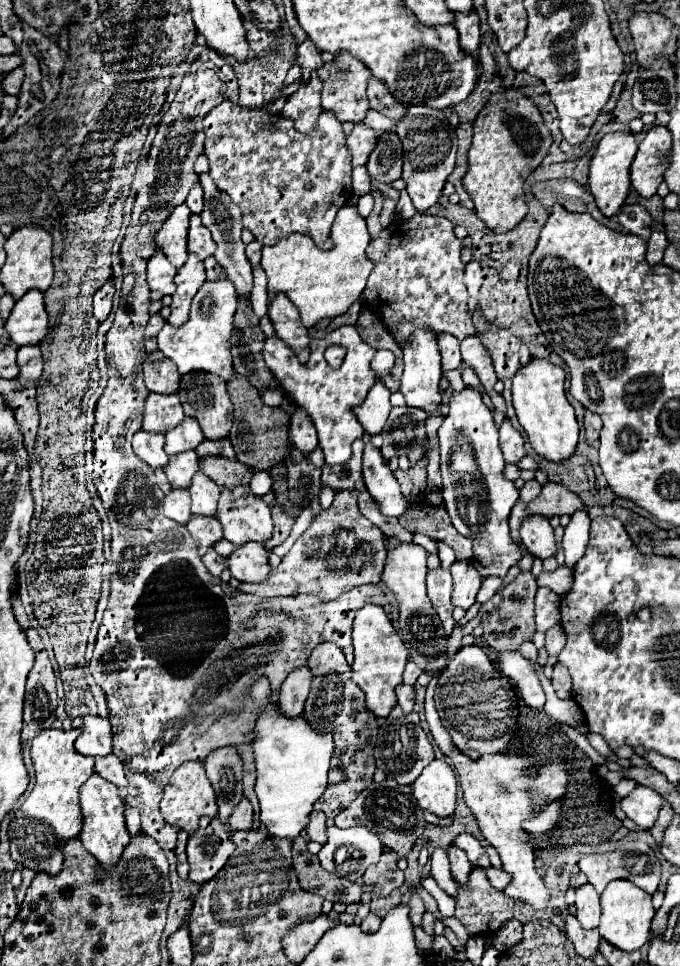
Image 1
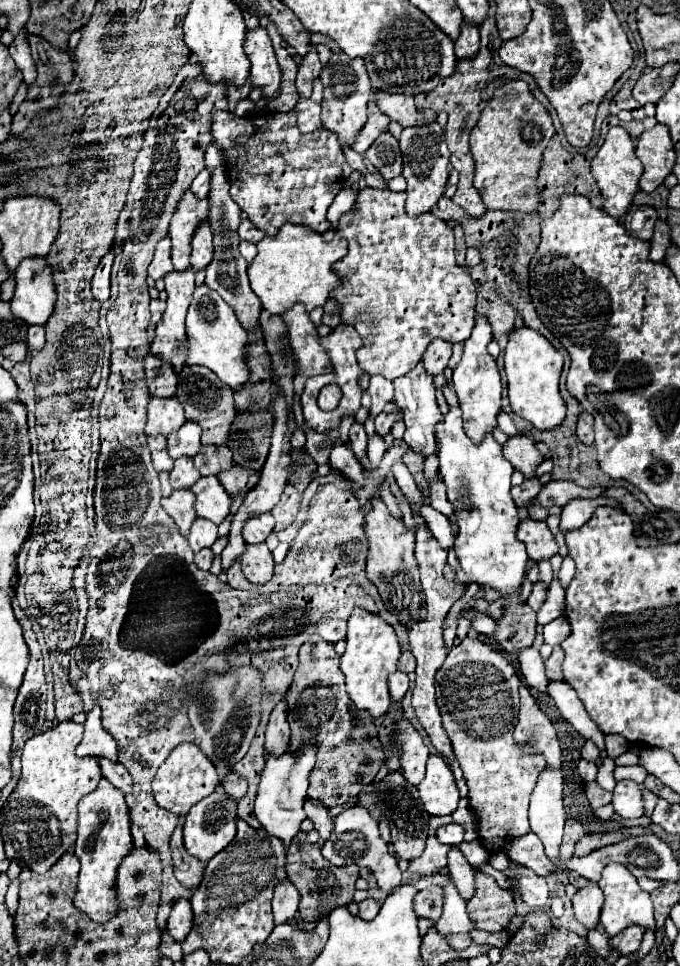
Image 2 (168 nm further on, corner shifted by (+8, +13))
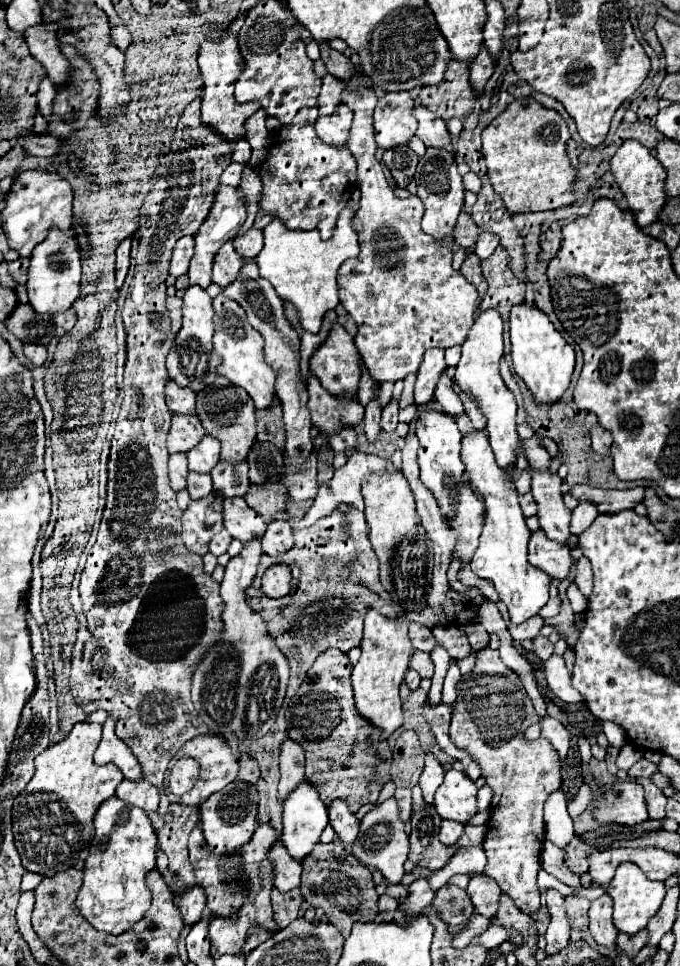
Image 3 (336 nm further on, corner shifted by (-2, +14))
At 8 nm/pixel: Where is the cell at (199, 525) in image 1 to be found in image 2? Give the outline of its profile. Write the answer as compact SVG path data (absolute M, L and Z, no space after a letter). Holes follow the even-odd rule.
M195 519L191 533L189 533L189 547L197 553L205 547L211 547L217 539L217 525L209 523L207 519Z

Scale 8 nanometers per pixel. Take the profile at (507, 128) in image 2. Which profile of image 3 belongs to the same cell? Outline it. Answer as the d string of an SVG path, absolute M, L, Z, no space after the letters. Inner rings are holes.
M517 98L483 130L481 138L489 182L511 214L555 210L559 206L567 206L573 202L571 184L575 180L575 170L571 168L565 152L565 142L571 138L571 134L567 130L567 122L559 116L557 110L541 106L535 98Z

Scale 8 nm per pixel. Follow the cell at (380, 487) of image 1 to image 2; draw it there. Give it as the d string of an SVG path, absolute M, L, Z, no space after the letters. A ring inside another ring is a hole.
M353 423L351 431L349 431L349 447L355 451L357 459L363 459L365 457L365 449L367 449L367 433L365 433L365 427L363 423Z

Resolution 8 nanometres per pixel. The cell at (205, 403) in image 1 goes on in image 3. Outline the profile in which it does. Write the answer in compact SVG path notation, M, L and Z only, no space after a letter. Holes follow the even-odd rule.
M217 376L213 386L197 392L197 416L203 428L221 442L223 460L241 462L247 458L247 452L255 442L255 404L241 386L235 386L225 376Z

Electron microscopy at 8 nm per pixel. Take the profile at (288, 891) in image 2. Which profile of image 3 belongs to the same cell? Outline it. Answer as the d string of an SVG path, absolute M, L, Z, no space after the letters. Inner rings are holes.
M275 842L271 848L271 862L275 872L275 886L281 894L301 886L301 864L287 854L287 848L281 842Z

